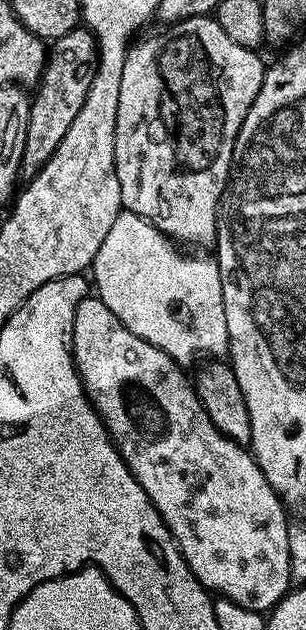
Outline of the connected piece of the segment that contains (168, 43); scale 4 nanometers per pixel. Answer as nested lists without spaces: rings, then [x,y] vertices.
[[[211,16],[178,20],[176,24],[164,27],[162,31],[163,33],[151,32],[144,40],[136,39],[128,47],[125,70],[121,70],[121,94],[117,98],[117,118],[115,119],[115,169],[117,182],[121,182],[121,202],[126,211],[148,220],[158,232],[164,232],[168,240],[180,246],[196,244],[199,247],[196,249],[207,250],[215,243],[219,200],[227,190],[235,139],[245,122],[245,114],[253,106],[263,85],[265,63],[263,64],[262,58],[259,57],[260,53],[256,49],[237,46],[237,42],[231,41],[229,34],[225,34],[225,30],[221,30],[221,26]]]

